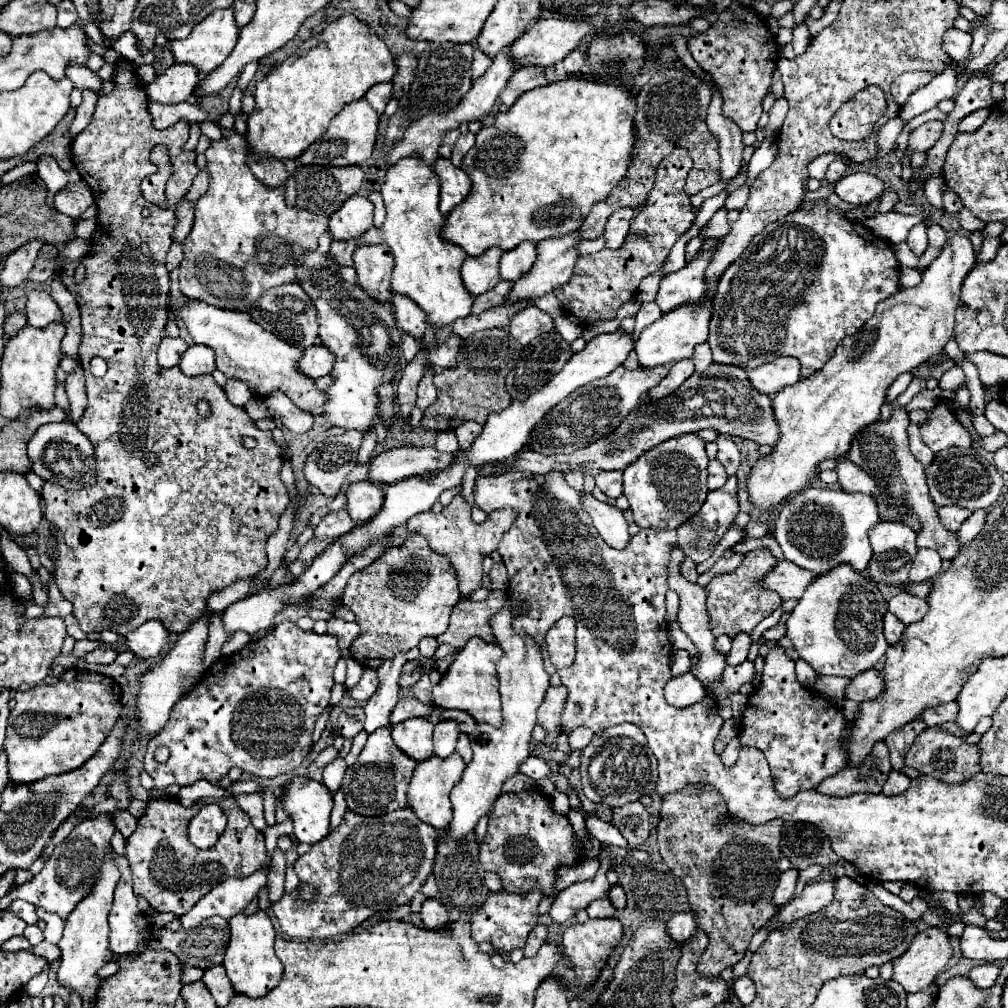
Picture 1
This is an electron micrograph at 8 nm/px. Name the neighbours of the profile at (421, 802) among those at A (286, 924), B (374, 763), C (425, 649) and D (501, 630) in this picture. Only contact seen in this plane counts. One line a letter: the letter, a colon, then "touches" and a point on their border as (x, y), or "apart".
A: touches (421, 820)
B: touches (408, 783)
C: apart
D: touches (451, 792)

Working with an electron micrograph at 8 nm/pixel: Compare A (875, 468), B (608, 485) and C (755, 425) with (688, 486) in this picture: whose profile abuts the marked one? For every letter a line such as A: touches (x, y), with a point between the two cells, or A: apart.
A: apart
B: touches (622, 482)
C: touches (657, 444)

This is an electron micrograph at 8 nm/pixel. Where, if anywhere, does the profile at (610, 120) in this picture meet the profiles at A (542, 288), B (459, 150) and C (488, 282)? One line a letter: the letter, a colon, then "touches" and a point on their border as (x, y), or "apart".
A: touches (557, 235)
B: touches (468, 151)
C: touches (485, 251)

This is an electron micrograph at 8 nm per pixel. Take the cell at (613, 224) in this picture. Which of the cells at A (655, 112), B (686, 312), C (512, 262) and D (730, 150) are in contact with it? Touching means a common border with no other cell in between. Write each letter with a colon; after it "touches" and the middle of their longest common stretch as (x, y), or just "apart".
A: touches (612, 213)
B: apart
C: apart
D: apart

